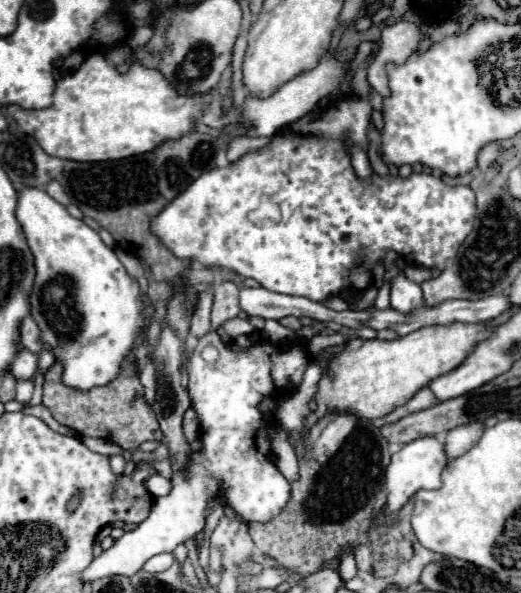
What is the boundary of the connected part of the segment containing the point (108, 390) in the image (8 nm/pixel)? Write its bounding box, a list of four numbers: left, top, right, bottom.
[42,353,164,451]

